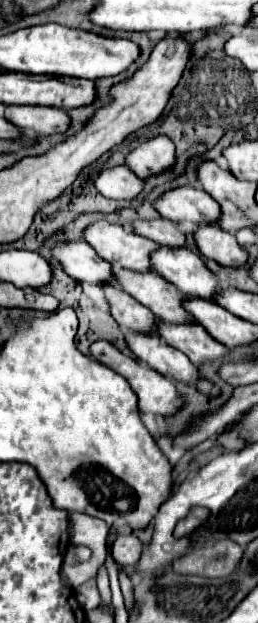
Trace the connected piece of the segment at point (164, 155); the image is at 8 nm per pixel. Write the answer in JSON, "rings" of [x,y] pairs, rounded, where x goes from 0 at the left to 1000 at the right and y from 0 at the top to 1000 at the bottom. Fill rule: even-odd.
{"rings":[[[609,218],[570,228],[547,228],[492,250],[492,266],[539,286],[578,286],[647,276],[678,266],[678,234],[647,218]]]}

